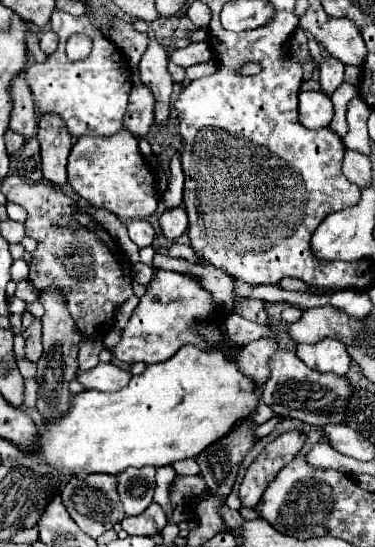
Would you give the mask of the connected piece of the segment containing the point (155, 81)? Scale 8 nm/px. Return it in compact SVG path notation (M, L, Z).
M149 35L147 51L141 57L139 75L141 75L141 81L153 91L157 99L155 121L163 125L169 117L169 97L173 91L173 81L171 81L171 75L167 73L167 53L153 35Z

